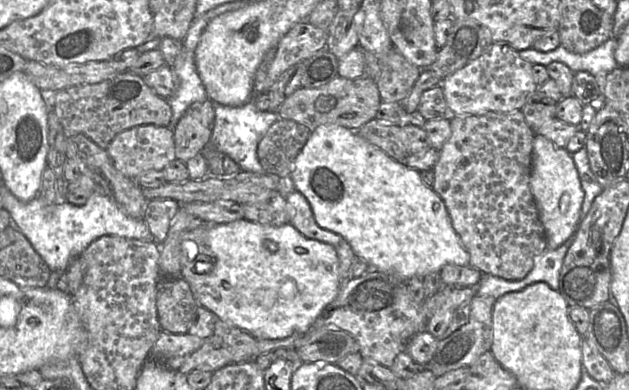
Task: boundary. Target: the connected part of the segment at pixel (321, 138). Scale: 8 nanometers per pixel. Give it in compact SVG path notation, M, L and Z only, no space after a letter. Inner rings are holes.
M334 124L320 125L314 128L307 143L295 159L294 168L289 177L294 189L303 194L309 201L317 224L323 229L342 236L350 244L355 255L363 257L376 270L394 273L400 278L407 280L413 276L423 278L430 273L439 273L448 264L459 266L470 264L469 253L452 225L452 220L444 201L432 188L424 185L420 172L394 160L380 148L362 138L356 131Z

